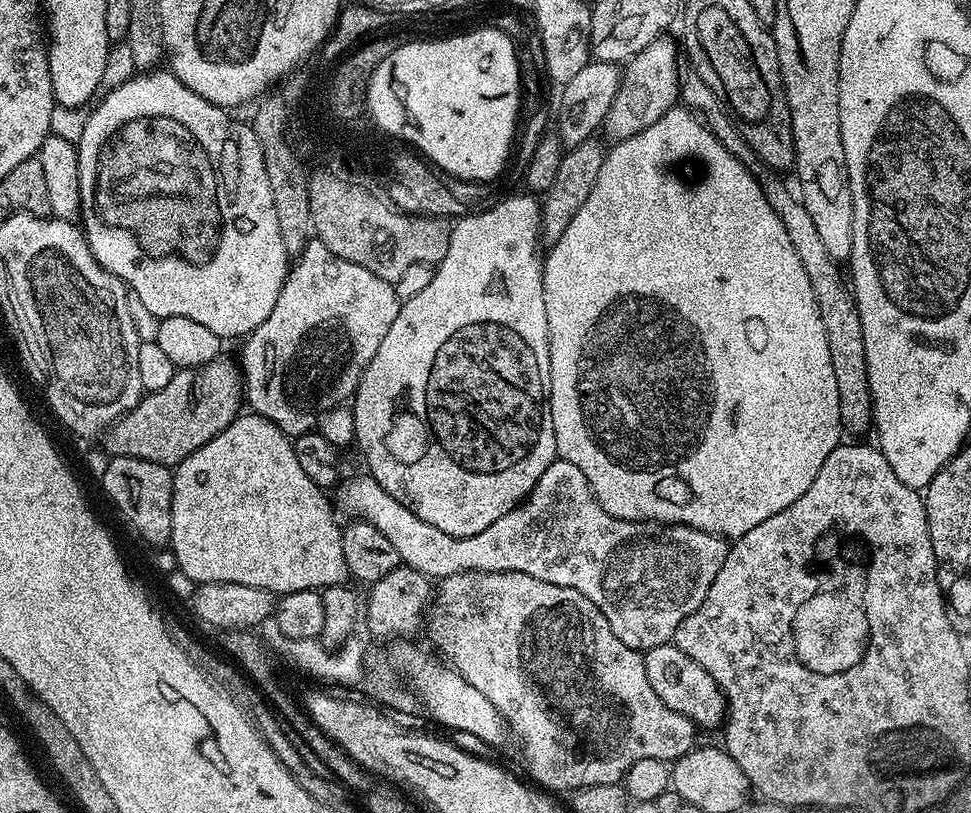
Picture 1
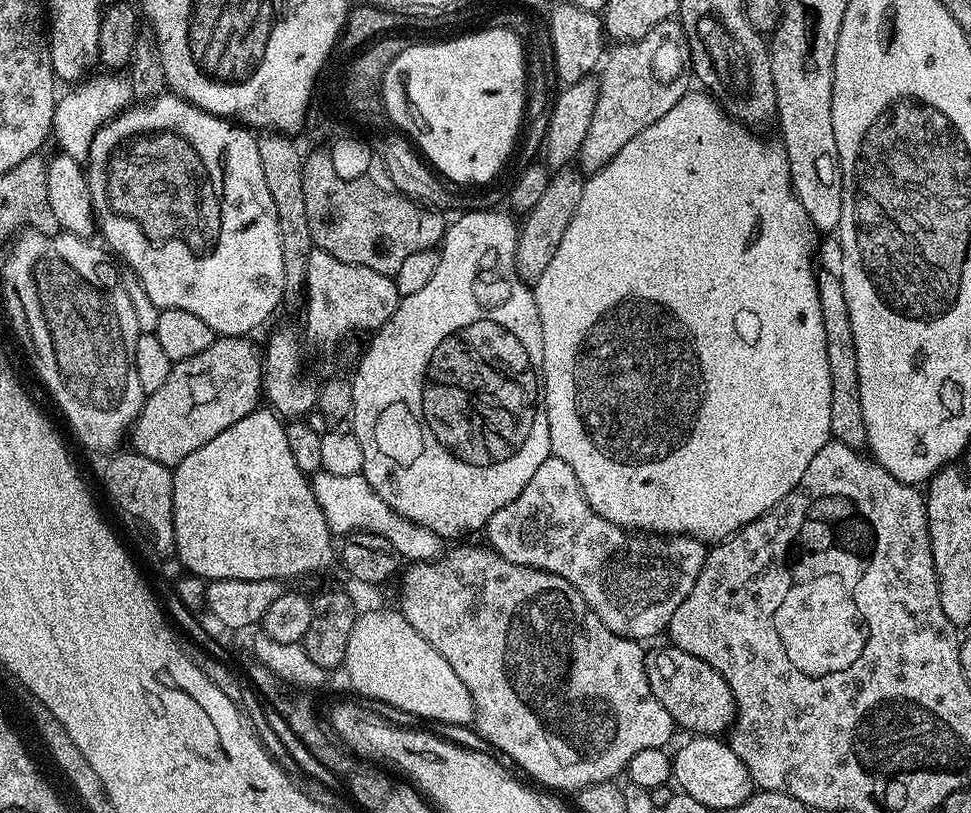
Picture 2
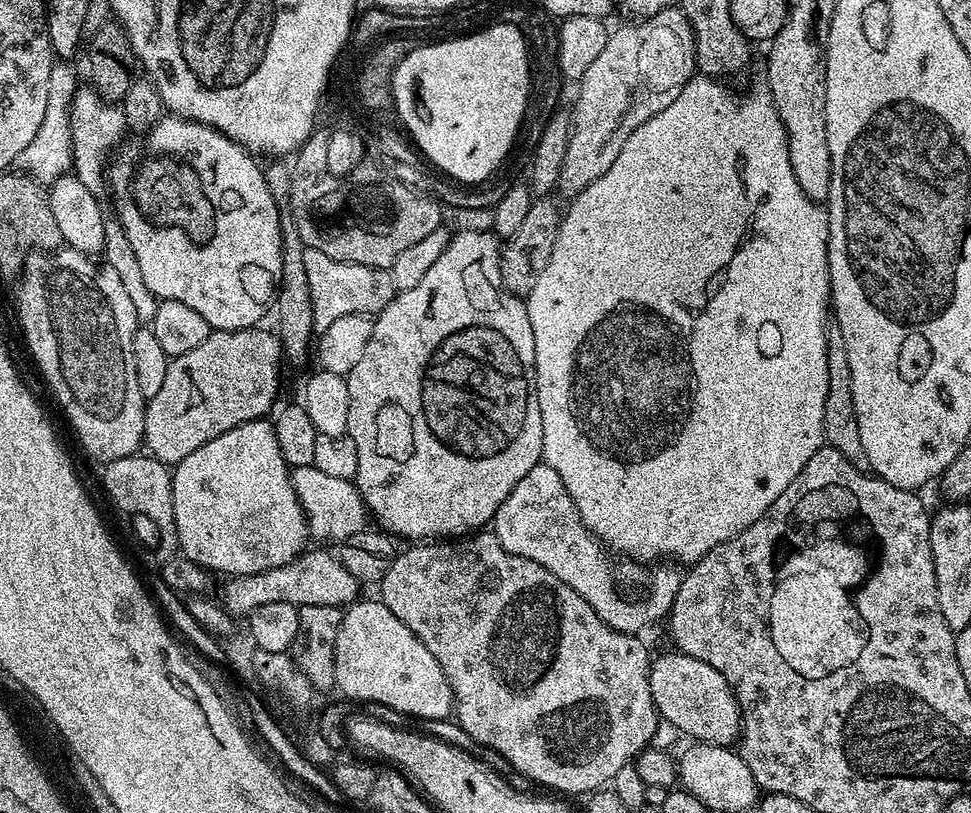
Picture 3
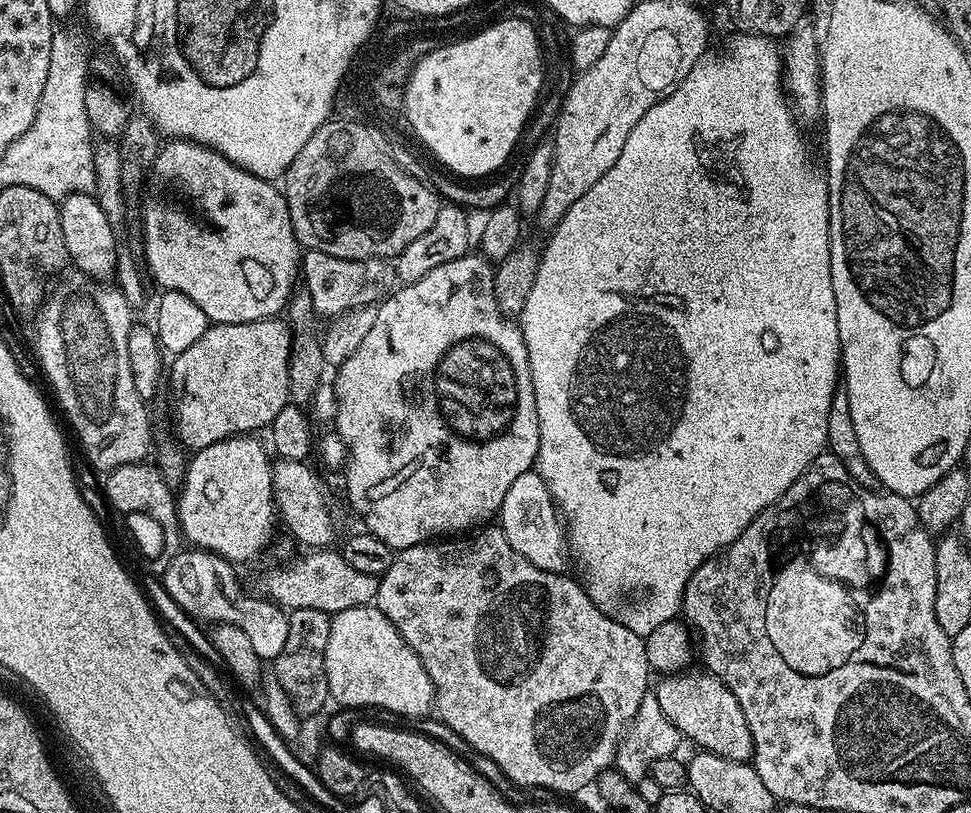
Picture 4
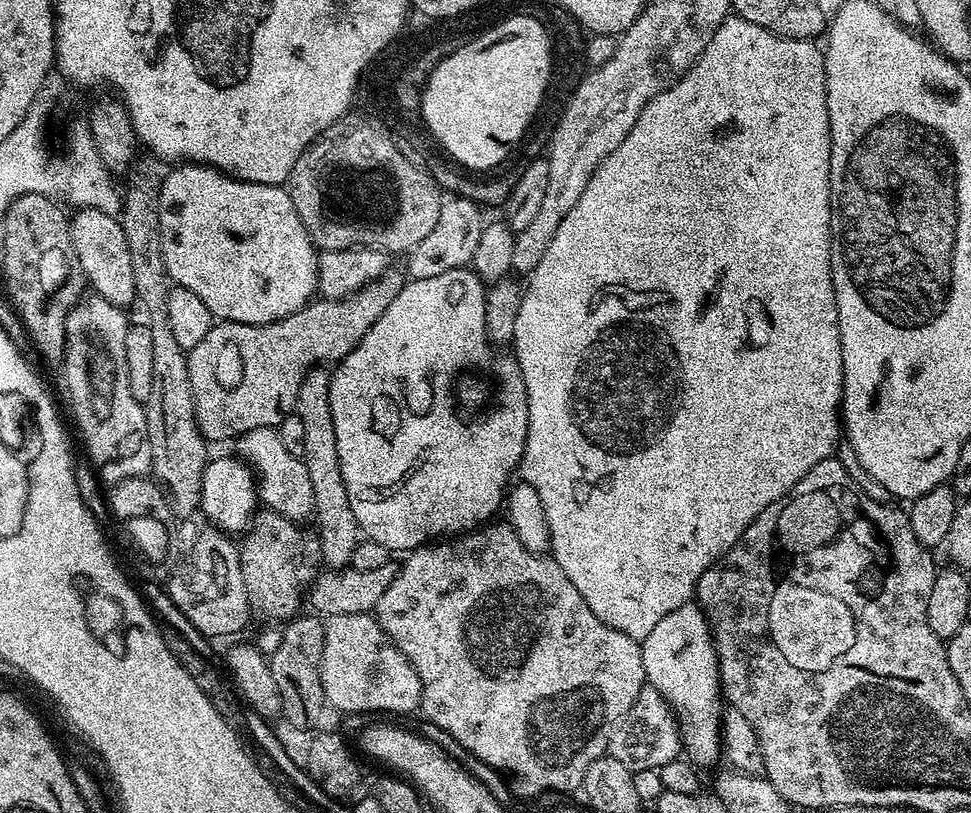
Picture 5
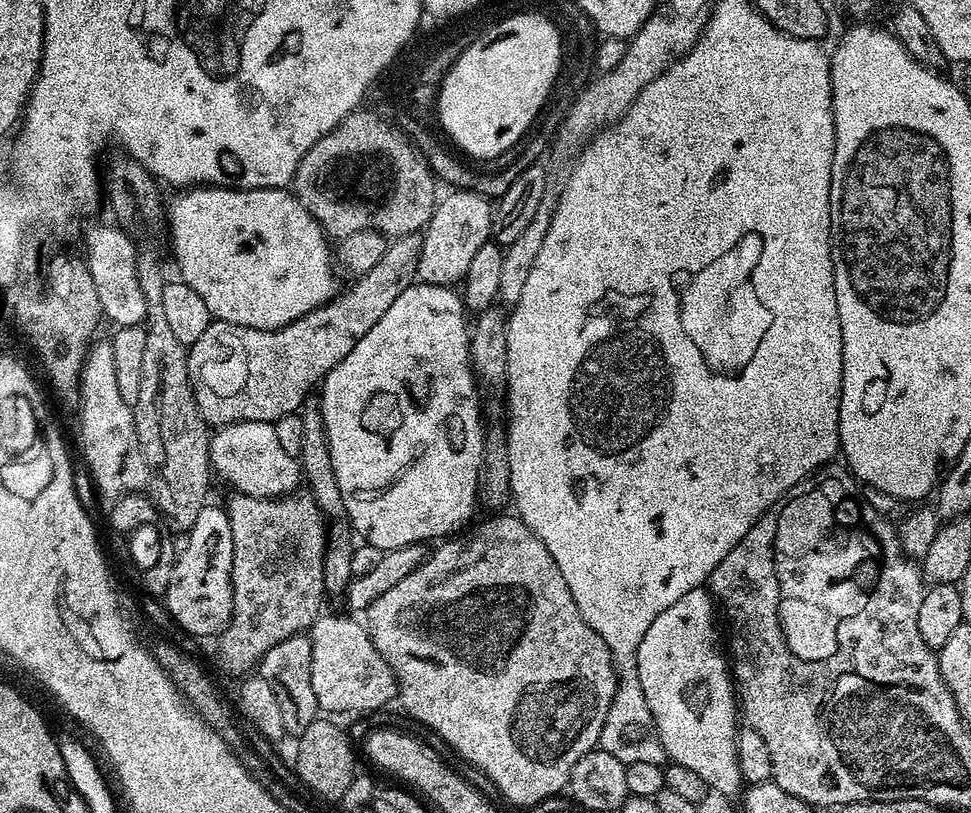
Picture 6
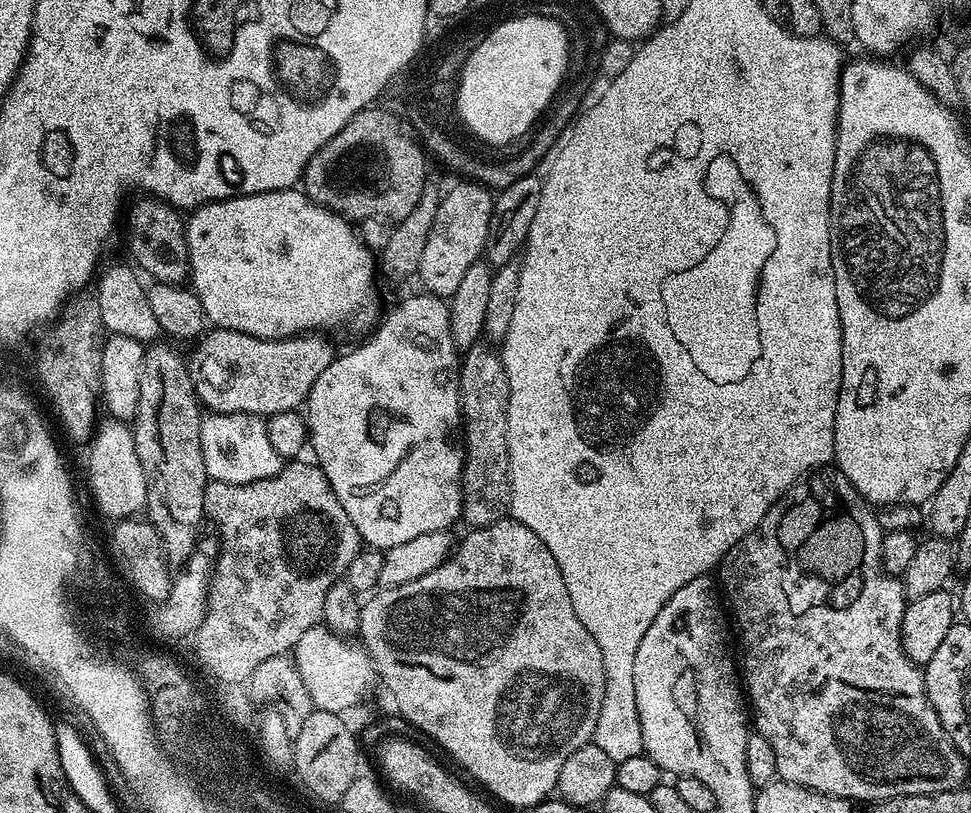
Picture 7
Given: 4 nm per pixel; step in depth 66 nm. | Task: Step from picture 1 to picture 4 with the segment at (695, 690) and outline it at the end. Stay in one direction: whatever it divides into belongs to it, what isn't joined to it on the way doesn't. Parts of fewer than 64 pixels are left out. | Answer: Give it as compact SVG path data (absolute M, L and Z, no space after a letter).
M707 670L699 671L668 674L657 688L655 685L654 699L662 706L662 714L670 718L681 737L688 739L689 736L697 749L730 758L730 762L749 763L754 754L754 738L746 714L742 714L742 706L738 706L738 698L734 698L732 691L717 676Z

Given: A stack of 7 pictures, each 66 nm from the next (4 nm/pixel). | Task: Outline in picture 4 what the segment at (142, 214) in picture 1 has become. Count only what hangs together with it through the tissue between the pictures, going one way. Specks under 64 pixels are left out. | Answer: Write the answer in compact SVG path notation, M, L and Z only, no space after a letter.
M172 138L167 141L159 149L159 152L151 161L150 164L150 175L147 177L146 181L146 192L148 190L148 201L144 204L144 260L143 263L146 265L148 263L148 268L152 271L152 276L157 280L161 285L159 286L161 289L170 291L170 292L181 292L182 294L186 294L186 298L190 298L196 303L197 306L202 309L202 314L206 314L206 318L212 324L237 324L238 322L254 322L255 320L266 320L272 317L275 317L277 314L283 313L288 306L288 297L292 295L294 289L298 284L298 273L302 268L302 249L300 244L296 241L296 235L294 234L294 230L292 229L292 223L290 222L290 214L288 213L288 204L284 200L283 191L275 183L263 180L262 178L258 178L254 174L250 174L246 170L242 170L238 165L234 162L230 162L226 159L223 154L220 152L216 152L213 148L207 147L202 144L195 144L193 140L185 140L183 138Z

